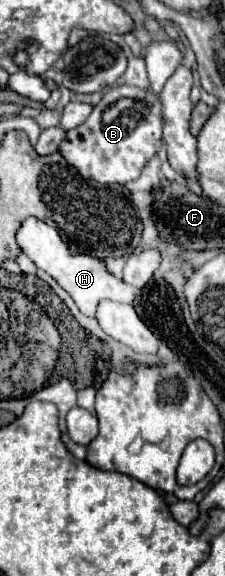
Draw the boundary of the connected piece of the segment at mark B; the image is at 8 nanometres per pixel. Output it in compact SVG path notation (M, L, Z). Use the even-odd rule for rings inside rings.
M123 84L105 92L101 102L93 106L89 118L65 134L59 152L85 180L95 180L99 184L127 184L141 174L145 162L157 152L161 126L159 96Z

